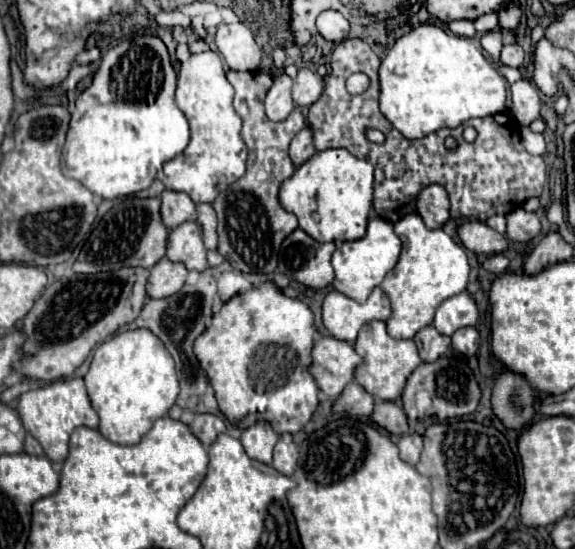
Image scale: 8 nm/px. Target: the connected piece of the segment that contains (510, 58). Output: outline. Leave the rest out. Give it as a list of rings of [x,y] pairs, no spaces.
[[[513,43],[513,45],[505,45],[501,51],[501,61],[509,67],[521,67],[525,63],[525,51],[521,45]]]

